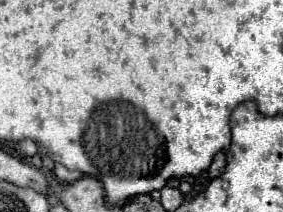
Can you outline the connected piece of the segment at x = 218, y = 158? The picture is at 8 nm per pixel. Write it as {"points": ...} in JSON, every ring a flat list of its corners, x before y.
{"points":[[219,151,215,157,213,157,213,163,211,163,211,167,209,167,209,177,211,179,215,179,215,177,219,177,221,173,223,173,223,169,225,169,225,151]]}

